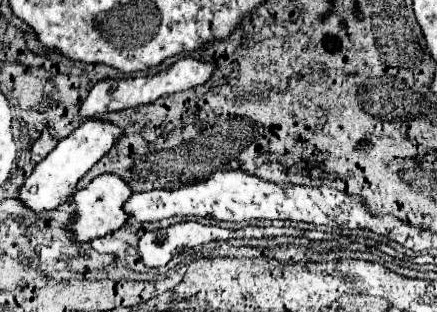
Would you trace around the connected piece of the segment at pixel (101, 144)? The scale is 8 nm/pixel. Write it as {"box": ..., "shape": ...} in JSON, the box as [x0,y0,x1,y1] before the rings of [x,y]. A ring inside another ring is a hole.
{"box":[19,118,123,212],"shape":[[[99,118],[85,120],[77,130],[73,130],[67,138],[63,138],[43,162],[35,166],[33,174],[19,190],[19,198],[35,212],[51,210],[61,206],[63,202],[71,202],[73,194],[77,192],[79,180],[107,154],[107,150],[111,150],[111,146],[115,146],[121,140],[121,136],[123,136],[123,128],[115,126],[113,122],[99,120]]]}

